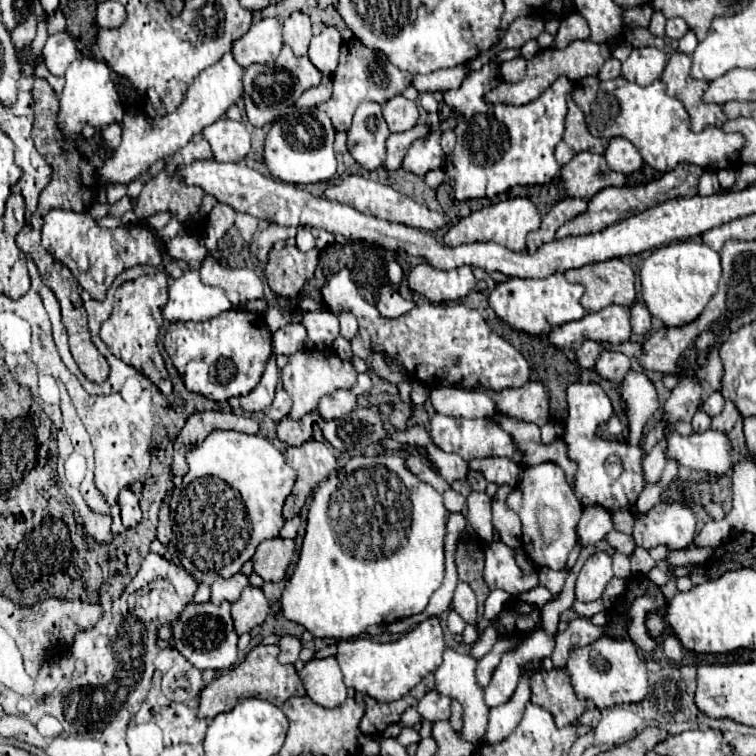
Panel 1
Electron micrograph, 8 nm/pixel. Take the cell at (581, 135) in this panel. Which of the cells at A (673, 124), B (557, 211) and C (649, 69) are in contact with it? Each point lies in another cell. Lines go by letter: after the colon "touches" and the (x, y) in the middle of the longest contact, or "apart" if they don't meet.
A: touches (585, 121)
B: apart
C: apart

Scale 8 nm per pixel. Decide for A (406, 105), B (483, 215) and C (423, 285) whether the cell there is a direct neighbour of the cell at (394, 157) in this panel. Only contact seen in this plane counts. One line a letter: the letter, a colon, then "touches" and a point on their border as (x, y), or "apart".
A: touches (404, 131)
B: apart
C: apart

